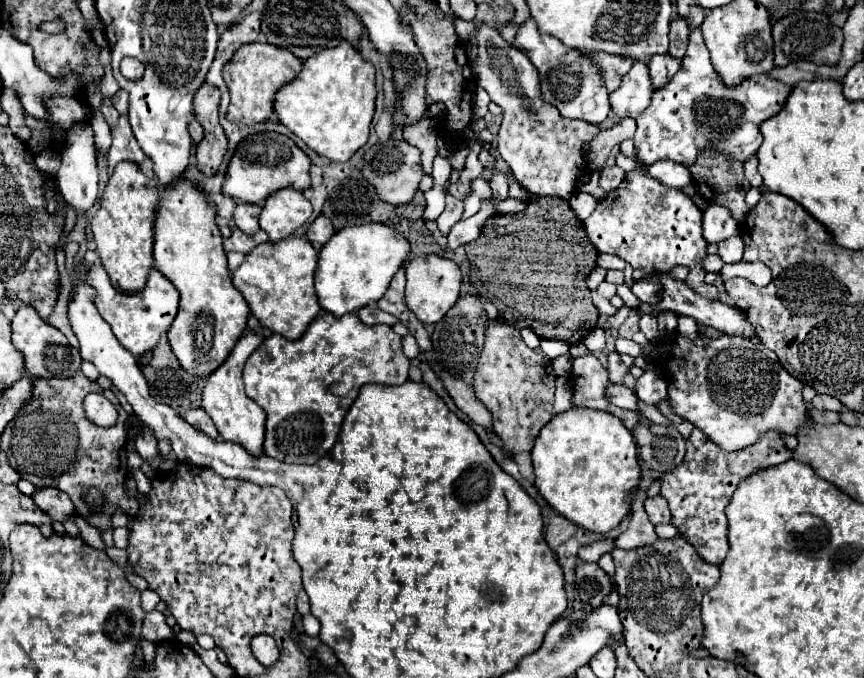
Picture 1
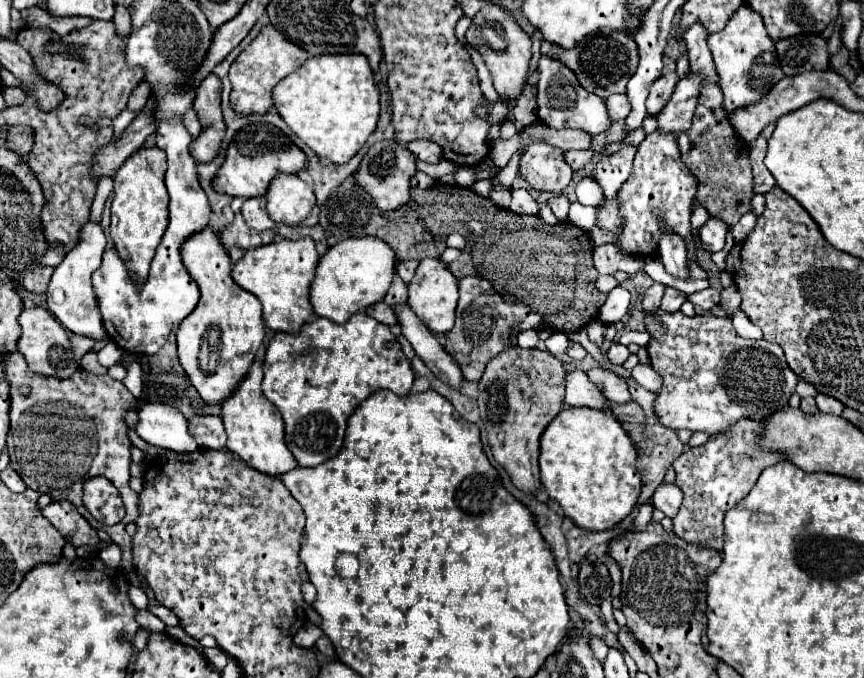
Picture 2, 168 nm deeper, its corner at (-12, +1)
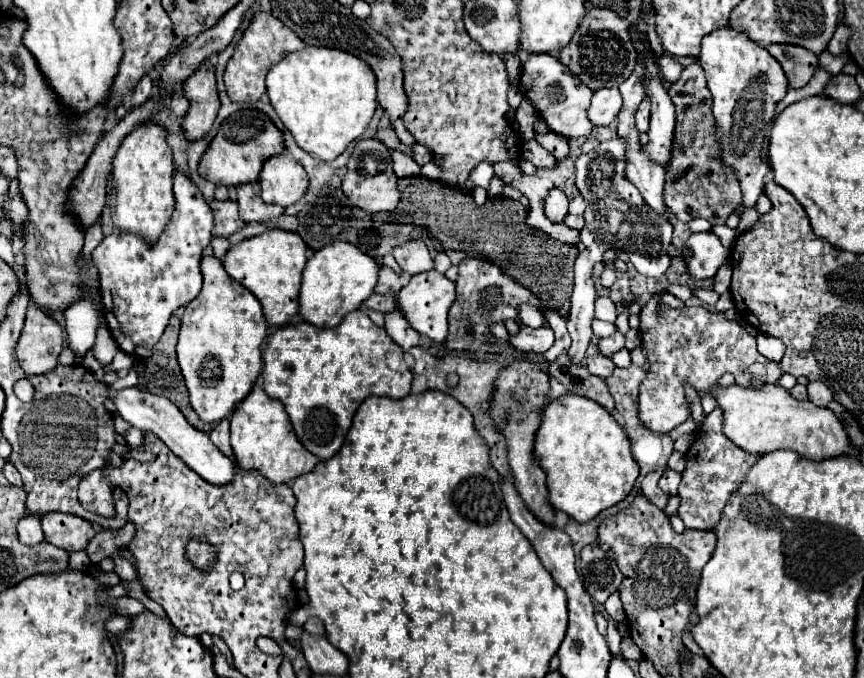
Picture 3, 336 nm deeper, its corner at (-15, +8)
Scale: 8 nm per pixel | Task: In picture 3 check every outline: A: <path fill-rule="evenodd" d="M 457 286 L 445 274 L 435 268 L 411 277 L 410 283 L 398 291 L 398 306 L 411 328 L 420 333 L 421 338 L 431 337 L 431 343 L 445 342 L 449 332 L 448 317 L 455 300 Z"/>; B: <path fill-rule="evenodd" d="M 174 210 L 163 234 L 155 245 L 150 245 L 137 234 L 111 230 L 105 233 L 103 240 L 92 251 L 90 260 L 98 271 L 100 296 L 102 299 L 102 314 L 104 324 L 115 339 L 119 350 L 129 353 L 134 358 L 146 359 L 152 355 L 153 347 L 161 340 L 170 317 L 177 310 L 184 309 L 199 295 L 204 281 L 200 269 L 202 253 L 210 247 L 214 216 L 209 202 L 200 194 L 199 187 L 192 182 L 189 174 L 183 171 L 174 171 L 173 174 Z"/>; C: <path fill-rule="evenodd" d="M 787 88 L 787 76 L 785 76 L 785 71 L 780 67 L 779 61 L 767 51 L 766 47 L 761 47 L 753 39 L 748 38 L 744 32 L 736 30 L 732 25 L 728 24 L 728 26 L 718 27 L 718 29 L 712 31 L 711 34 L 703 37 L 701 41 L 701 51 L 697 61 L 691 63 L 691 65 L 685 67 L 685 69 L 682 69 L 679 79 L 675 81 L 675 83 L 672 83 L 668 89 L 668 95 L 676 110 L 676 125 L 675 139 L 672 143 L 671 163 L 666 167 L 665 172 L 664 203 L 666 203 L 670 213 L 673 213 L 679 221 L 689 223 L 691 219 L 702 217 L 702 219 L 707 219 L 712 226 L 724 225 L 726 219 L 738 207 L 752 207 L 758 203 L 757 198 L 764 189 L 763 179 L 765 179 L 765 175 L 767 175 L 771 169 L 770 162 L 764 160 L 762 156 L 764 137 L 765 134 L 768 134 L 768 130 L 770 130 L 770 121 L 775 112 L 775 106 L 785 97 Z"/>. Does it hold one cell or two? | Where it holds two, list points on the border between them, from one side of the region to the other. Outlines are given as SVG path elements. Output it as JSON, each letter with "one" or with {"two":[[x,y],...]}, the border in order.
{"A":"one","B":"one","C":{"two":[[698,59],[711,95],[711,114],[719,149],[723,161],[737,176],[743,205]]}}

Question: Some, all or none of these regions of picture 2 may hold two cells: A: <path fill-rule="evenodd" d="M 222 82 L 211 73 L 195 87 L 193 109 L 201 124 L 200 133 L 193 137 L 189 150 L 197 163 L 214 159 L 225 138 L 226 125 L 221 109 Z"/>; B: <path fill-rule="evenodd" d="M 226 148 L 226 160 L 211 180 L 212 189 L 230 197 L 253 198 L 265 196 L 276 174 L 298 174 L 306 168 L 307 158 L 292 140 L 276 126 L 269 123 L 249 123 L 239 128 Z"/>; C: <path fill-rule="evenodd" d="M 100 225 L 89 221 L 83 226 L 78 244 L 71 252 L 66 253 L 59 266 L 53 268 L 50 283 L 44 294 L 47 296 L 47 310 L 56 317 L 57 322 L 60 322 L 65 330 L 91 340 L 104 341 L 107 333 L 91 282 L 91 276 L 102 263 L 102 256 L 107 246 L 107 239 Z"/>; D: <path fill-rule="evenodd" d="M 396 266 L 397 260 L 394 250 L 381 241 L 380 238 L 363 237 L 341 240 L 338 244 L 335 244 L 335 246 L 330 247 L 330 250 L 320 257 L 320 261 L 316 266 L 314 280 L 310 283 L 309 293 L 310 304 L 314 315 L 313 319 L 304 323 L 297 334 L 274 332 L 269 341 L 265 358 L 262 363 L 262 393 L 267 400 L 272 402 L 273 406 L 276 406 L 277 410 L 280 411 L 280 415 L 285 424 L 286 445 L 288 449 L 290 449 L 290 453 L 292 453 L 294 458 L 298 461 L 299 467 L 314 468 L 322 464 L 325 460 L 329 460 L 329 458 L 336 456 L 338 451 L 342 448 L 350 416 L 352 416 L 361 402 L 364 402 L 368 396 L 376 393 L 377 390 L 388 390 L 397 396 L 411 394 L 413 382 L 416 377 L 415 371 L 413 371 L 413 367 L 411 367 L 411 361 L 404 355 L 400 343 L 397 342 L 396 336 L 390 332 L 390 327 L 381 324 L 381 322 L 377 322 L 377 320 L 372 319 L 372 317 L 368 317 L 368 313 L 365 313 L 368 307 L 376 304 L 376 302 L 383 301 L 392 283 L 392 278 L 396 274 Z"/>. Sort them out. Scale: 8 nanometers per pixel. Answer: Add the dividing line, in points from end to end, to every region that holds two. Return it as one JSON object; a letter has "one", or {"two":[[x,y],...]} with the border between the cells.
{"A":"one","B":"one","C":"one","D":{"two":[[364,313],[356,312],[343,323],[335,323],[327,317],[314,316]]}}

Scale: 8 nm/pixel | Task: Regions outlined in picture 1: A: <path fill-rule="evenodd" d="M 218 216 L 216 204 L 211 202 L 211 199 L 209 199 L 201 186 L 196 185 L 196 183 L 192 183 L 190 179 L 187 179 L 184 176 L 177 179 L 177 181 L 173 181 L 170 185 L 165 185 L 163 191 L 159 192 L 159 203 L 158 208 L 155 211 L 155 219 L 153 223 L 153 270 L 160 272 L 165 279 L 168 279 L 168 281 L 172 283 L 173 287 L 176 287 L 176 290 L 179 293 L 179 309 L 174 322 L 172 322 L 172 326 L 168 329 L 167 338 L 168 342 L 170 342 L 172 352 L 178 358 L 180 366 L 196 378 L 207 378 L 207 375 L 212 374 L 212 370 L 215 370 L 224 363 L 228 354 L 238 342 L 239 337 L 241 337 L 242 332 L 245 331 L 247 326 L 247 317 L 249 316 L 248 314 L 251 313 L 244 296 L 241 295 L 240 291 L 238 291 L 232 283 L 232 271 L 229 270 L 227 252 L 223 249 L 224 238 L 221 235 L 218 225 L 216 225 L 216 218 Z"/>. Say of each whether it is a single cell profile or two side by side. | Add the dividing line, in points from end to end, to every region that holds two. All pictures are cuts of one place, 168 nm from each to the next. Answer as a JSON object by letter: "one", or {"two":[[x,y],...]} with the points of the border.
{"A":"one"}

